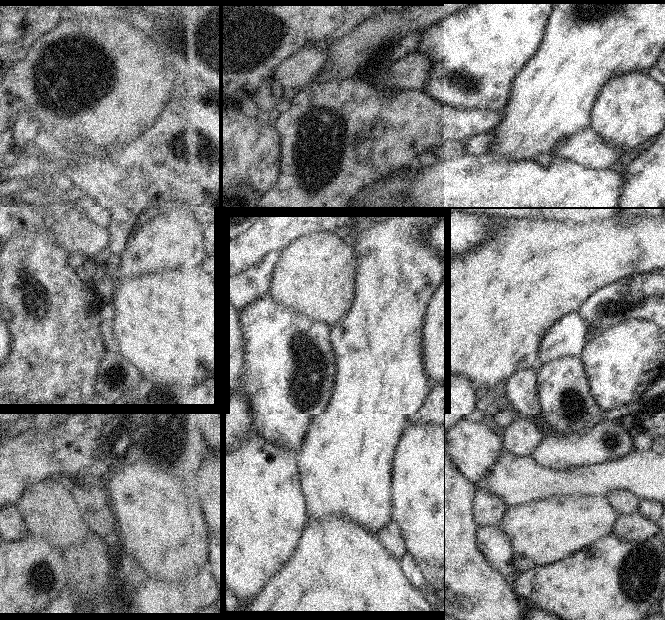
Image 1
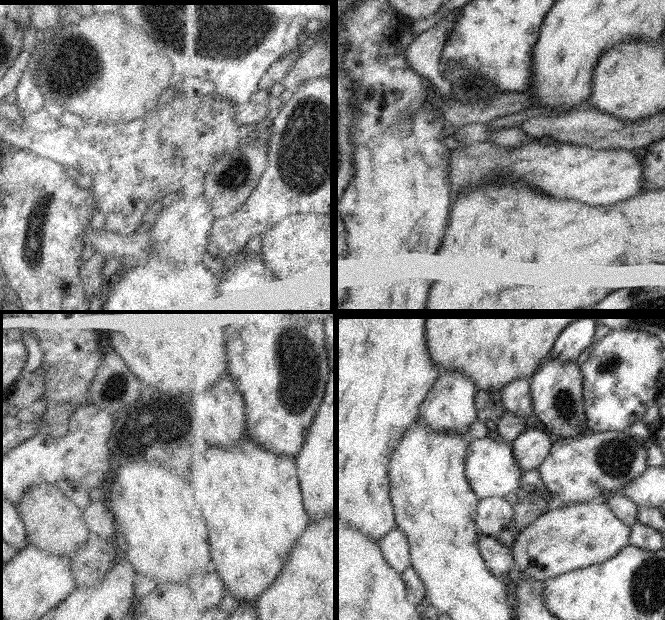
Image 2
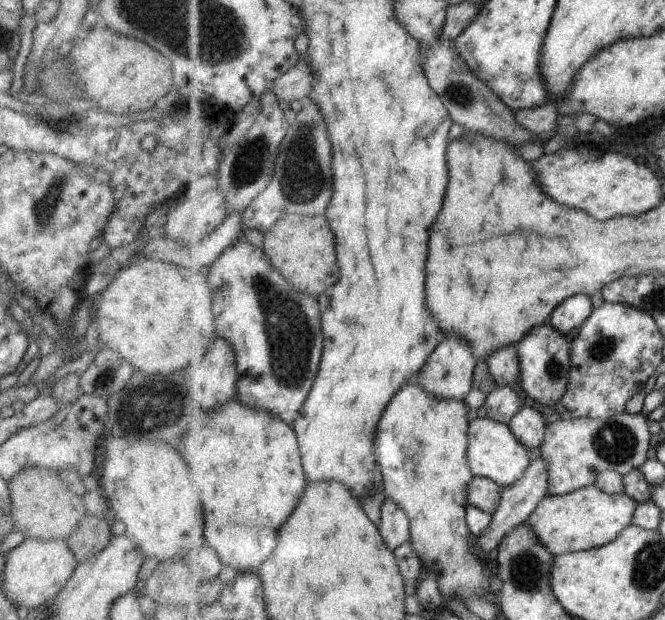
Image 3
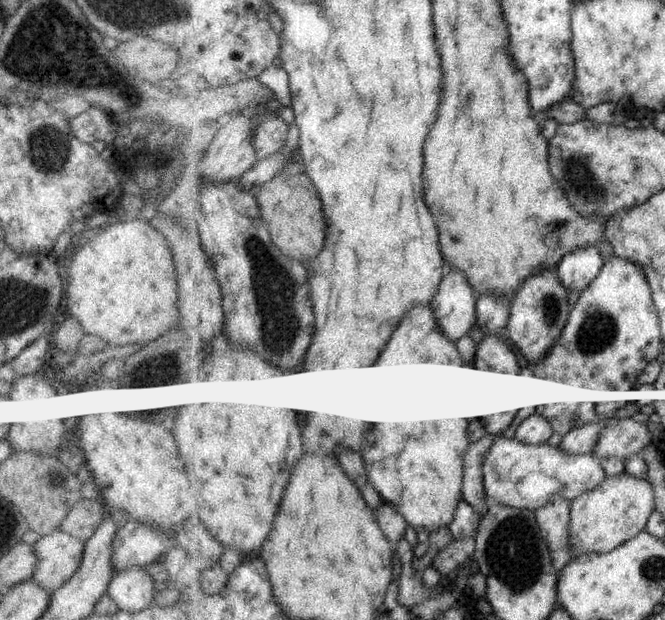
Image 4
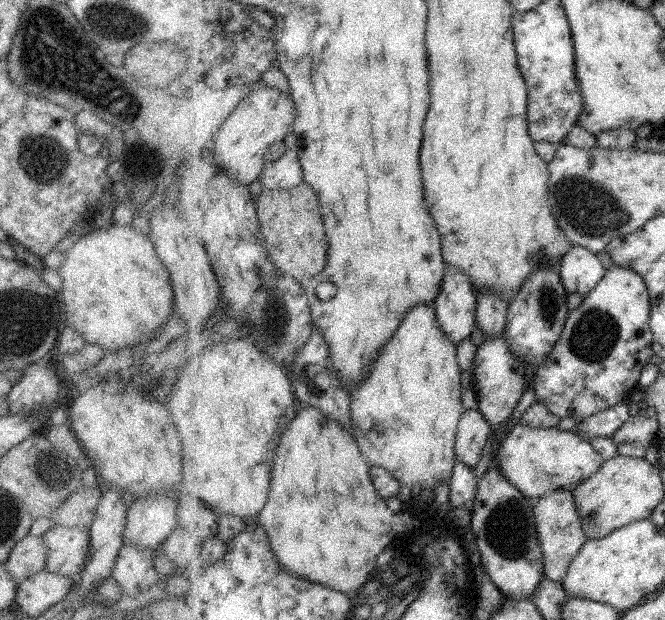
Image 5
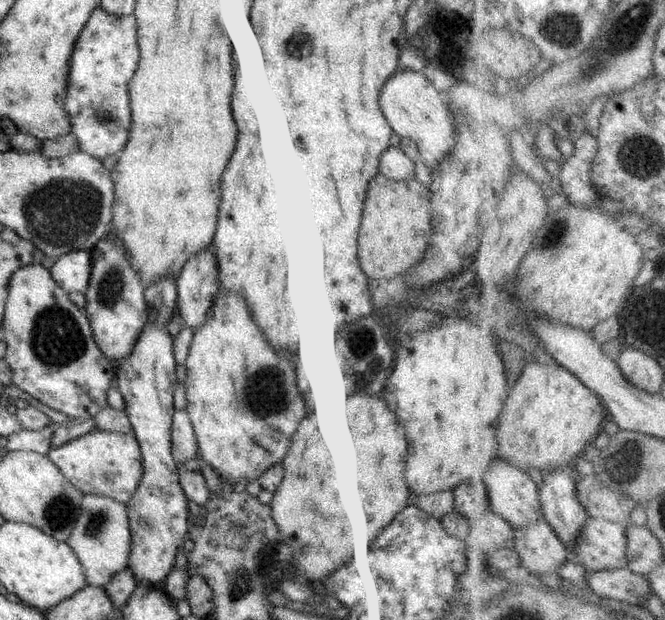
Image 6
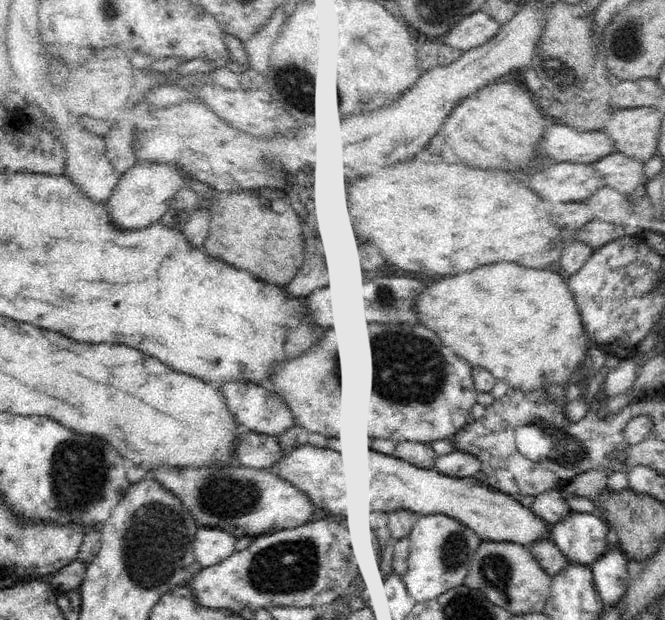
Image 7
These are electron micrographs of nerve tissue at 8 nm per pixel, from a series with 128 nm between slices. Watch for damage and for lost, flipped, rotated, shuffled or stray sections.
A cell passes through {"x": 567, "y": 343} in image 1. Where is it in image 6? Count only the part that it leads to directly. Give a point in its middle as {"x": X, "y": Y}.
{"x": 69, "y": 272}

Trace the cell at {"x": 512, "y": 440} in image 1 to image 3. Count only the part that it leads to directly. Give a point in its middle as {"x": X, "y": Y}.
{"x": 530, "y": 427}

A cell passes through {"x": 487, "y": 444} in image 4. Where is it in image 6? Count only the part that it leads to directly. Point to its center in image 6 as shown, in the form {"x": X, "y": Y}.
{"x": 181, "y": 439}

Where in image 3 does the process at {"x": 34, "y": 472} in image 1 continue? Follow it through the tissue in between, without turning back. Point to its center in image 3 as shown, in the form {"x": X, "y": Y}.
{"x": 70, "y": 447}

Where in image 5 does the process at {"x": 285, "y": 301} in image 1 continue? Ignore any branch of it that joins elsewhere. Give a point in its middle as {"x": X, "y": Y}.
{"x": 297, "y": 242}

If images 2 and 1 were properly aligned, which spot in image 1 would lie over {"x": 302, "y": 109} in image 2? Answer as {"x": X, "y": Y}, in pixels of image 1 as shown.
{"x": 307, "y": 122}

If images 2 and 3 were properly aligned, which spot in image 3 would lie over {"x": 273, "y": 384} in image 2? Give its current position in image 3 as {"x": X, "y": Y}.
{"x": 270, "y": 365}

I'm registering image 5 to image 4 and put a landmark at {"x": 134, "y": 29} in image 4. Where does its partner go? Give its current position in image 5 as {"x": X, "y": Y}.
{"x": 135, "y": 38}

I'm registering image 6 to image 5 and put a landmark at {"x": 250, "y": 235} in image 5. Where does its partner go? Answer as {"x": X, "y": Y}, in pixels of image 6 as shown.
{"x": 433, "y": 234}

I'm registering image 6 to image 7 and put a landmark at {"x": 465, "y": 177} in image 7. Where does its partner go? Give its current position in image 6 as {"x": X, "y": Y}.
{"x": 497, "y": 387}

